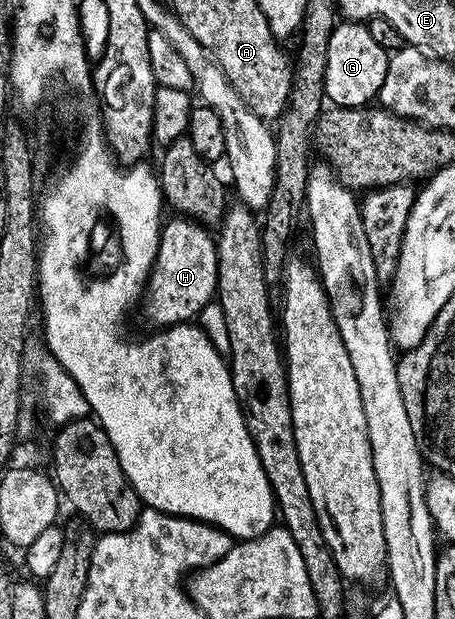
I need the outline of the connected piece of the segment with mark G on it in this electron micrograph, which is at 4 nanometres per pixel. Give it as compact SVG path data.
M340 22L330 34L330 50L326 50L326 74L324 75L324 95L329 105L337 108L363 108L371 105L379 97L382 82L386 82L388 57L390 53L370 35L367 23Z

